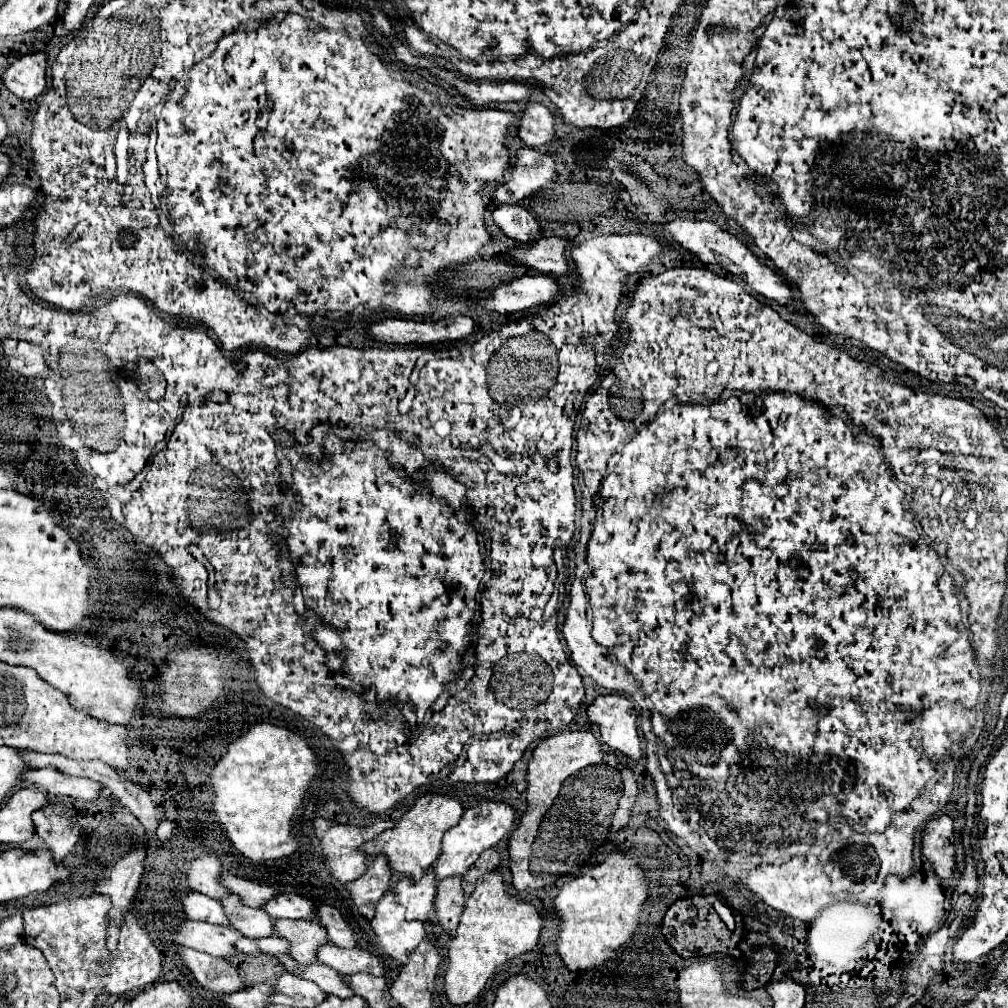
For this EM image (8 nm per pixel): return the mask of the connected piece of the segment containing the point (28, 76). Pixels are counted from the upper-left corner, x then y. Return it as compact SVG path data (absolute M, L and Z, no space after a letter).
M33 52L17 58L3 74L3 84L21 100L35 100L45 90L47 58L43 52Z

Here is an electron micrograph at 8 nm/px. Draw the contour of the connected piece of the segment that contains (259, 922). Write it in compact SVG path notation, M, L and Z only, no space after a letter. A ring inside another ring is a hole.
M229 894L227 898L223 898L219 902L225 910L229 926L233 926L233 930L239 930L245 938L265 938L265 936L273 934L271 918L261 908L257 910L257 908L239 904L241 900L235 894Z

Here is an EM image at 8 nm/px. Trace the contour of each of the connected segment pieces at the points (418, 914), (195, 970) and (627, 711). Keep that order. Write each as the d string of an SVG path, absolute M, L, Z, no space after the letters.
M431 868L417 882L409 878L399 878L393 886L393 894L397 894L397 904L407 908L407 920L435 922L435 892L437 880Z
M173 946L173 948L181 956L183 964L187 966L193 980L201 988L213 992L225 992L225 994L245 988L245 984L237 974L237 968L229 960L215 958L205 952L195 952L185 946Z
M607 694L599 696L589 708L587 714L593 724L599 726L601 740L623 754L629 762L637 762L641 752L641 740L637 734L637 714L625 696Z

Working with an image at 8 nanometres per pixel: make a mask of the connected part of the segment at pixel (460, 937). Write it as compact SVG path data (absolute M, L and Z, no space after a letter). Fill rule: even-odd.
M489 872L481 876L475 884L473 894L465 902L455 936L449 942L447 968L445 968L445 996L453 1006L465 1006L479 996L485 988L487 978L503 962L533 950L539 942L539 930L543 918L539 912L527 904L505 894L503 876L499 872Z

